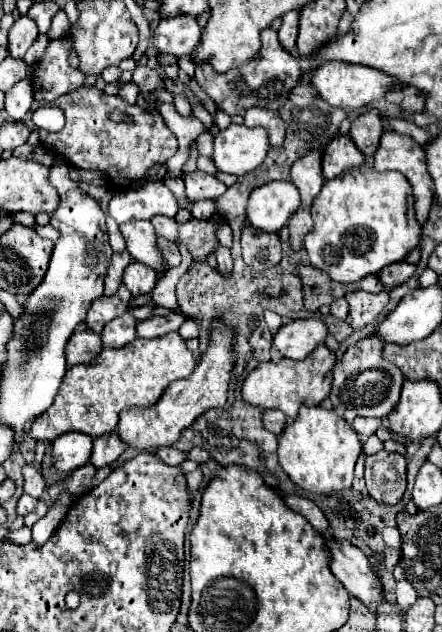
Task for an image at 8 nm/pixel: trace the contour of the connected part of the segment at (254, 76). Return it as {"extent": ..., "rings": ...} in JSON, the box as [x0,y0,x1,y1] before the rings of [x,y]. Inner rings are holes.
{"extent":[196,28,304,116],"rings":[[[266,28],[262,32],[260,40],[262,40],[260,52],[252,60],[248,60],[248,64],[242,64],[240,68],[218,74],[212,70],[212,66],[208,62],[200,62],[196,66],[196,82],[200,84],[200,88],[216,102],[218,108],[222,108],[230,116],[234,116],[234,114],[242,116],[246,112],[246,108],[252,108],[252,106],[278,110],[288,100],[288,92],[300,82],[300,78],[304,74],[298,58],[294,58],[284,48],[280,48],[276,30]]]}

